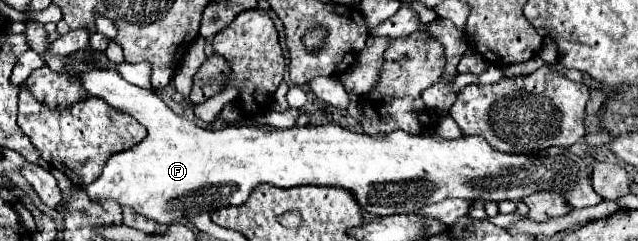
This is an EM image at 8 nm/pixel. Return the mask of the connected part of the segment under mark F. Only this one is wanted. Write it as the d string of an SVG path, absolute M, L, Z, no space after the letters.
M28 21L26 39L30 47L46 59L46 65L54 71L66 71L66 65L72 65L72 71L78 73L82 87L94 95L104 99L114 109L122 109L124 113L132 115L140 125L146 127L148 135L136 147L126 149L118 155L112 155L102 171L102 175L86 187L86 193L92 201L116 201L120 207L128 207L134 213L148 217L156 223L186 223L188 215L210 213L220 207L242 205L252 195L258 185L276 185L276 187L300 187L300 185L336 185L352 191L360 203L360 207L372 215L394 215L394 213L414 213L424 205L438 203L450 197L460 199L482 199L482 201L522 201L526 195L536 191L560 191L566 195L566 201L572 207L590 207L598 205L604 199L592 189L592 183L586 175L584 161L570 153L564 147L550 147L546 151L534 155L510 155L494 151L486 139L474 137L460 137L454 141L442 139L438 135L424 137L424 135L408 135L404 131L394 131L388 135L364 135L352 133L338 125L322 125L322 127L290 127L290 129L274 129L264 131L260 127L248 125L228 125L224 129L208 129L200 127L194 121L174 113L154 91L142 89L138 85L128 83L118 71L114 69L96 69L84 63L66 63L64 55L50 55L46 31L40 23Z

